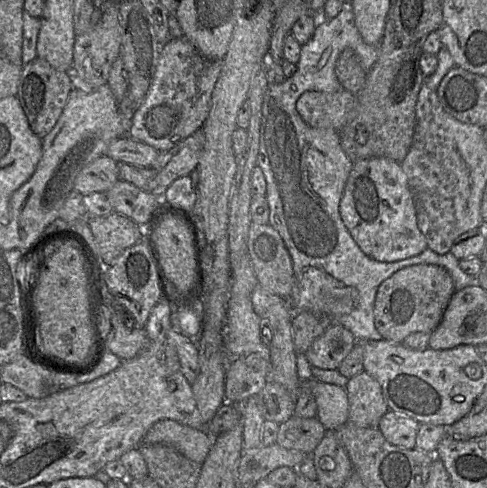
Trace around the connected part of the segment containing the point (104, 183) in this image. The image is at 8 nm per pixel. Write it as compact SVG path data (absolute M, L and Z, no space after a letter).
M103 155L79 172L74 182L74 190L82 195L107 192L118 180L118 162L107 155Z

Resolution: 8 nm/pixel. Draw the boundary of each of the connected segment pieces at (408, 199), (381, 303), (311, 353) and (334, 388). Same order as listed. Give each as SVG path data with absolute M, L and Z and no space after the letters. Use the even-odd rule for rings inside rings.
M370 158L353 164L340 201L340 216L350 235L368 257L395 262L427 249L416 221L416 208L401 163L388 158Z
M411 265L398 270L378 287L374 301L374 323L383 339L402 343L413 332L432 332L440 323L456 291L450 274L436 265Z
M333 323L314 340L305 355L311 366L338 369L356 342L350 330L339 323Z
M311 378L302 380L302 388L313 394L317 405L316 417L326 430L337 430L348 422L349 403L345 387Z

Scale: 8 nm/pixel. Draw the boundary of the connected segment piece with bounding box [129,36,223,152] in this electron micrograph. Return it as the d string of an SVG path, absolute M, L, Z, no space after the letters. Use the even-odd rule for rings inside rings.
M184 36L163 45L149 89L134 112L129 136L166 152L202 128L223 60L204 57Z

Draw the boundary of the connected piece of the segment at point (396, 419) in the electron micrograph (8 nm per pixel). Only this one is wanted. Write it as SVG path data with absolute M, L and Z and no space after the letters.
M388 410L377 426L389 443L407 449L416 448L416 436L420 423L415 419Z

